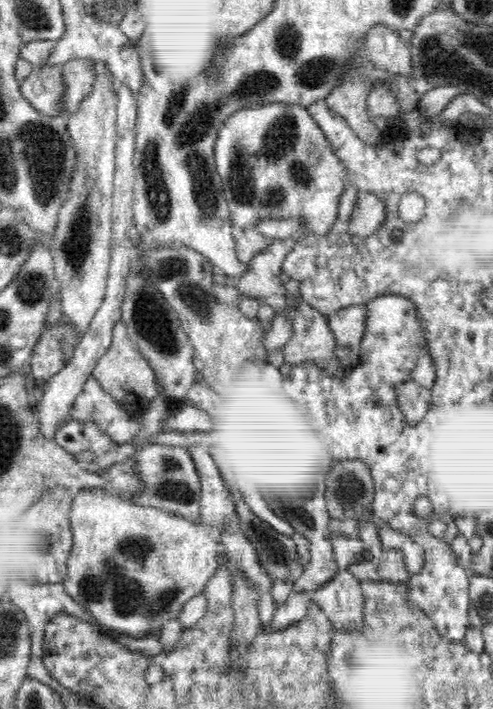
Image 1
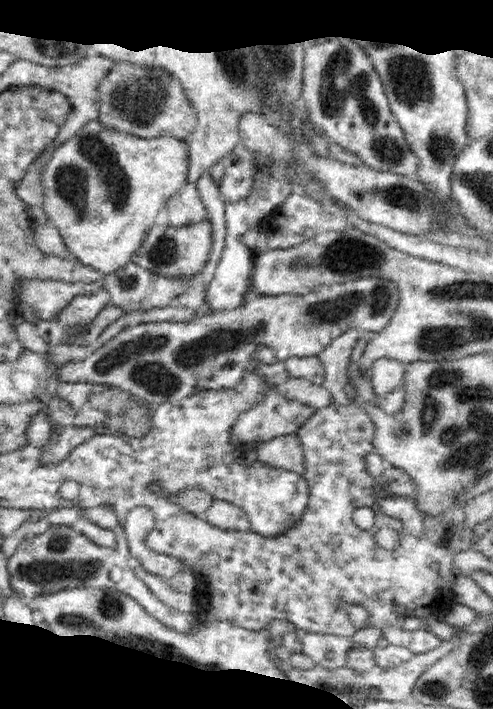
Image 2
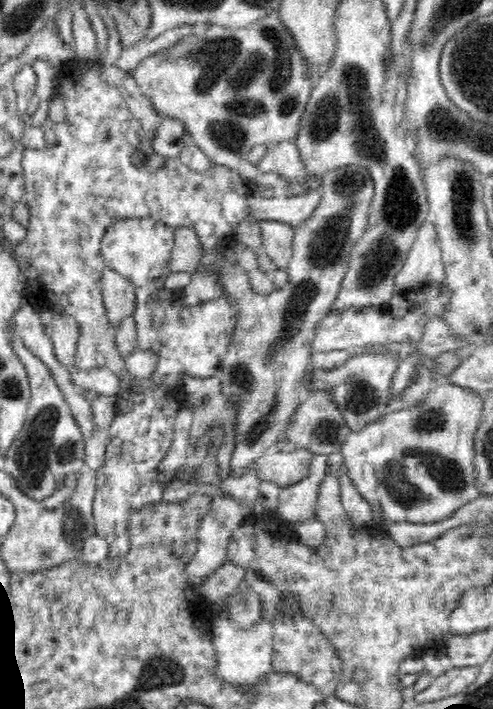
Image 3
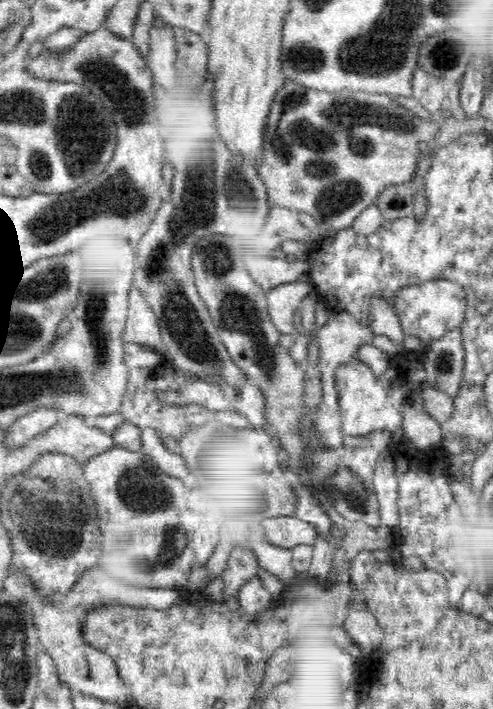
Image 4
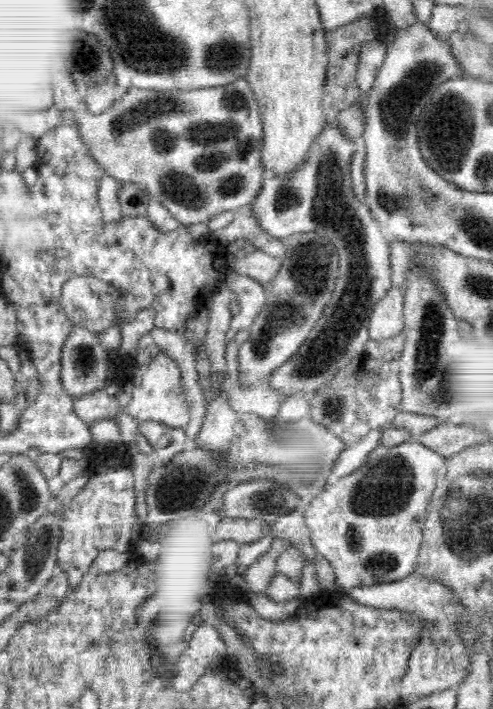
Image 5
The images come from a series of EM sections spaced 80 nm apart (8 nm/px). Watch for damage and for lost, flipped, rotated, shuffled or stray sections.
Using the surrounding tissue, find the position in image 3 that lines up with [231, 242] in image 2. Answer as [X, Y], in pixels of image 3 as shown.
[389, 332]

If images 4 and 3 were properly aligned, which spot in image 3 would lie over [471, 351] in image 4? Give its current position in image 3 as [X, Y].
[93, 293]

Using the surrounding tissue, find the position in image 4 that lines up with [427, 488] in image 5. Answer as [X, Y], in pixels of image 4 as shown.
[101, 492]

